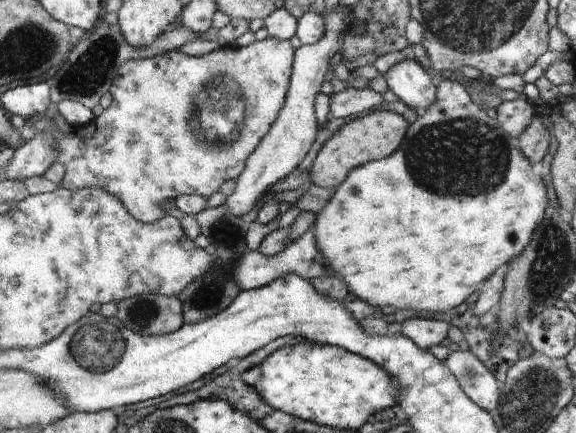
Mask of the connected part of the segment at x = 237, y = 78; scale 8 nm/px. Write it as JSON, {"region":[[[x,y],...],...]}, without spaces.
{"region":[[[271,36],[261,41],[255,40],[246,47],[227,45],[219,51],[200,57],[187,55],[180,51],[169,51],[146,59],[131,59],[121,66],[120,73],[115,77],[111,92],[113,96],[112,105],[100,117],[85,124],[87,128],[71,126],[73,131],[67,136],[53,122],[53,120],[61,118],[59,115],[52,119],[40,115],[30,121],[34,123],[36,132],[51,131],[58,138],[60,152],[58,161],[61,161],[67,167],[67,174],[62,186],[71,190],[101,187],[110,191],[111,194],[117,195],[121,202],[124,202],[126,208],[129,209],[129,214],[132,214],[133,218],[142,223],[154,223],[167,215],[171,206],[175,206],[177,197],[196,194],[209,198],[213,193],[219,191],[219,187],[223,182],[233,180],[233,178],[236,179],[243,172],[247,157],[269,132],[269,128],[275,122],[283,106],[290,83],[291,64],[293,64],[293,46],[289,44],[289,39],[281,40]]]}

